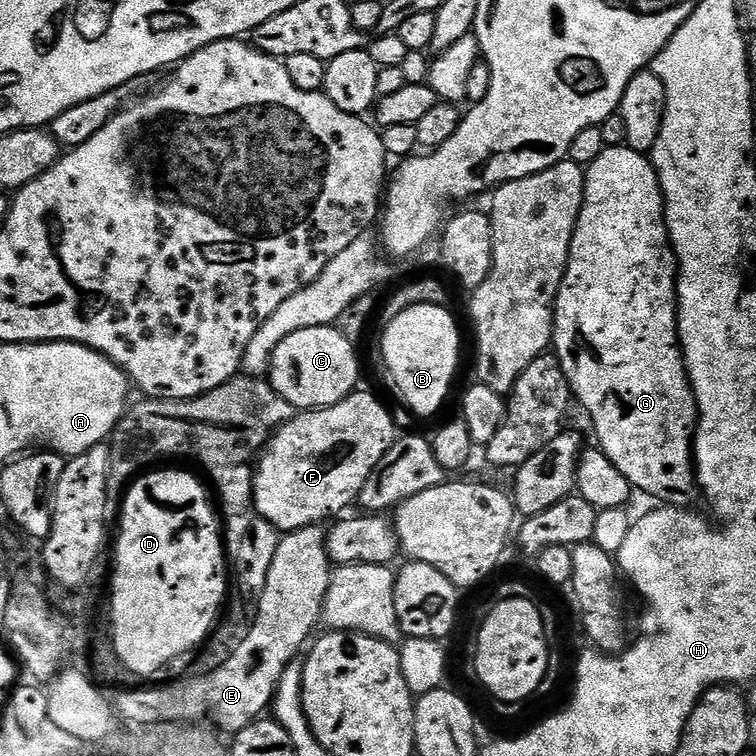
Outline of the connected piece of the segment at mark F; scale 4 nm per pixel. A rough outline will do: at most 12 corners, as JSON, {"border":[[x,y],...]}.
{"border":[[357,390],[293,415],[259,457],[255,515],[339,517],[397,439]]}

